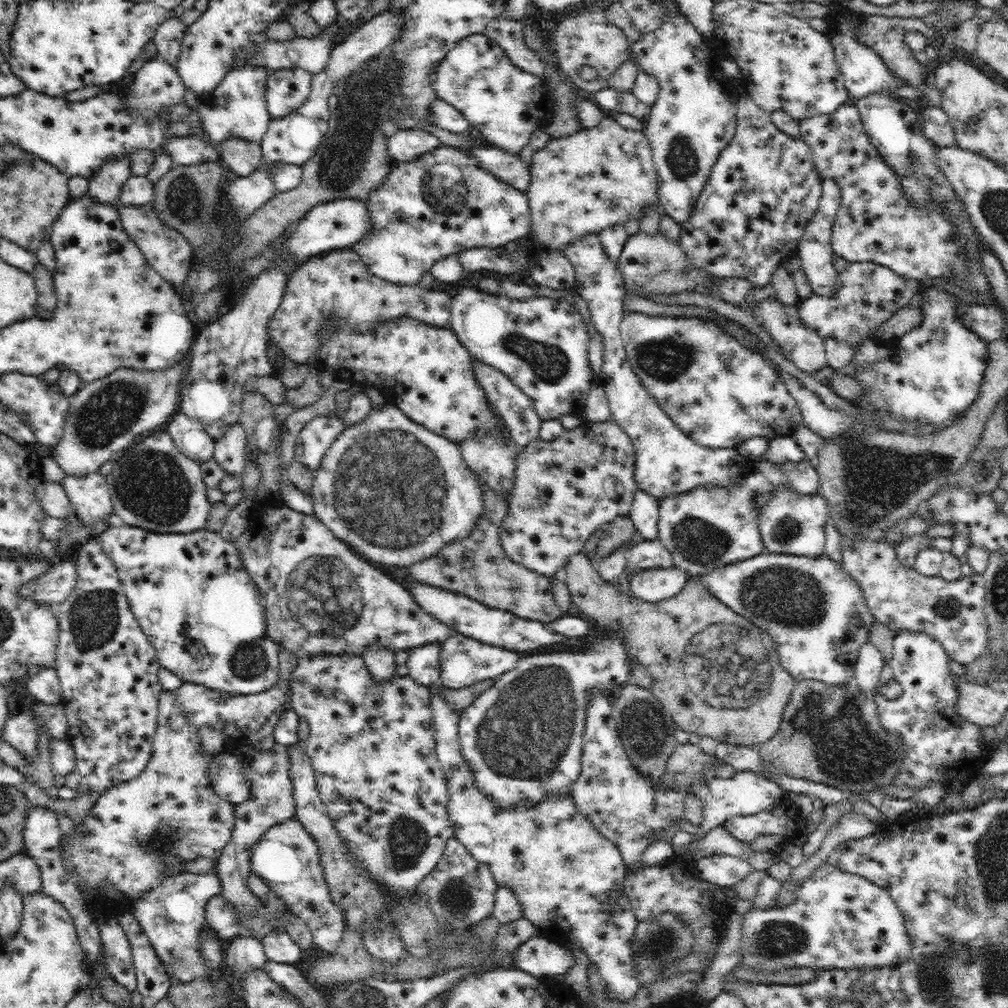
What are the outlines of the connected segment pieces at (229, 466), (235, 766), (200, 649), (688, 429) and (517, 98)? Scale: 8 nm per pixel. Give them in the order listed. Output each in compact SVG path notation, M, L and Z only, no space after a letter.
M239 423L232 425L224 436L215 439L213 457L224 469L224 474L241 476L250 463L247 452L246 431Z
M234 754L214 755L209 773L213 788L225 802L238 805L251 798L252 784Z
M123 525L116 529L104 530L102 534L93 536L102 543L102 549L112 558L116 565L118 579L122 583L126 598L128 599L131 611L136 617L141 629L146 633L148 641L155 648L156 657L160 666L176 673L182 682L193 682L204 685L212 690L226 691L232 695L258 694L264 690L270 690L278 682L278 647L266 634L266 614L260 606L260 590L256 590L256 584L250 580L248 571L242 564L240 553L234 542L226 542L221 533L214 533L211 530L200 528L194 532L158 534L139 526Z
M624 312L619 325L620 337L634 374L668 417L698 444L710 448L736 448L748 438L760 436L772 440L793 434L803 423L798 403L785 382L776 376L771 364L741 345L716 321L708 318L648 316L642 312Z
M471 34L448 51L436 66L433 86L437 98L455 106L466 117L471 128L479 131L487 146L501 148L512 154L519 154L520 150L529 144L532 132L544 128L554 114L552 88L545 80L516 68L506 56L505 50L485 34Z

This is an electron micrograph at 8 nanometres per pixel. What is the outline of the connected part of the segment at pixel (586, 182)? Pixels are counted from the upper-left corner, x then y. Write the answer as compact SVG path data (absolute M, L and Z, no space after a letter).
M602 117L591 129L580 129L566 137L551 138L536 150L529 164L531 181L525 192L531 212L531 234L545 248L564 250L568 242L574 242L586 234L599 234L599 231L624 224L630 218L640 218L644 206L655 206L665 214L658 199L658 175L654 168L649 140L642 130L626 129L612 117Z

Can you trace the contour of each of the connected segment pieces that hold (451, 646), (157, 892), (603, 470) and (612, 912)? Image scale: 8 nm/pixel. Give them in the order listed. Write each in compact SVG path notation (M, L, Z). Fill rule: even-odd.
M454 631L440 646L440 685L459 689L484 680L497 679L505 672L516 668L518 658L518 652L504 650L492 644L482 644L475 638Z
M216 869L206 874L180 872L164 877L144 897L134 901L131 913L150 939L152 947L163 962L171 984L192 982L208 974L206 961L200 953L200 930L207 924L205 908L212 897L221 894L220 877Z
M584 420L579 426L573 429L564 429L556 440L546 441L538 437L534 442L529 442L516 457L515 481L511 495L508 498L508 512L498 528L498 535L502 541L502 548L505 554L512 561L524 565L534 574L543 574L548 576L561 575L566 563L570 557L575 556L578 552L584 550L588 539L594 534L598 528L605 527L607 523L611 523L616 517L629 516L631 502L633 501L635 492L639 489L636 479L634 478L634 449L630 437L618 426L615 421L611 422L589 422Z
M432 684L428 687L435 751L448 787L447 811L450 823L454 825L454 838L457 838L478 862L488 865L499 887L508 886L508 889L514 891L522 907L523 916L540 928L542 935L554 939L559 944L566 942L567 936L576 948L585 952L589 960L597 966L606 992L609 992L608 997L618 1002L633 999L641 987L630 947L637 918L632 913L630 900L625 895L626 863L619 848L604 835L600 835L588 817L580 814L570 796L550 796L529 809L524 806L504 809L478 790L471 767L460 751L459 714L445 702L438 685Z

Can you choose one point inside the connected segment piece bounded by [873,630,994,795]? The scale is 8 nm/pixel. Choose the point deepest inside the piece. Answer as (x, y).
(942, 747)

